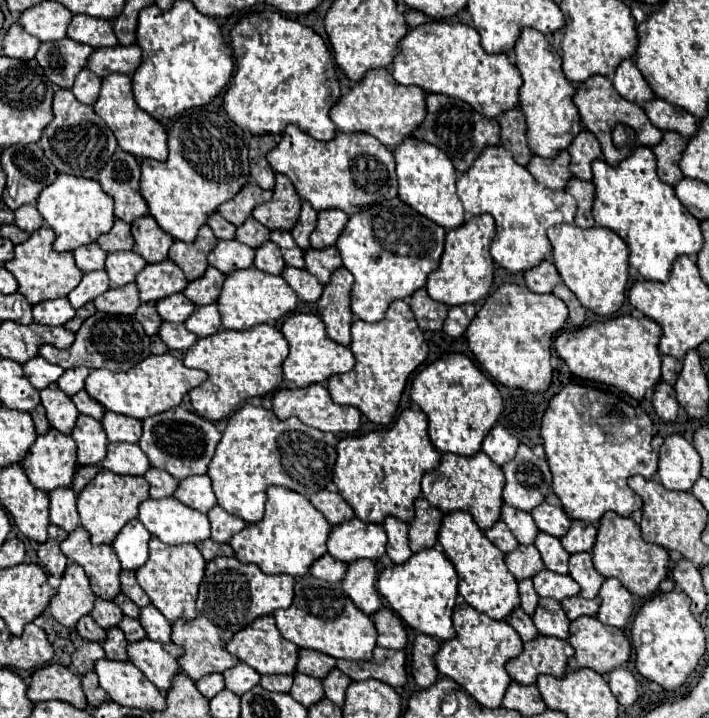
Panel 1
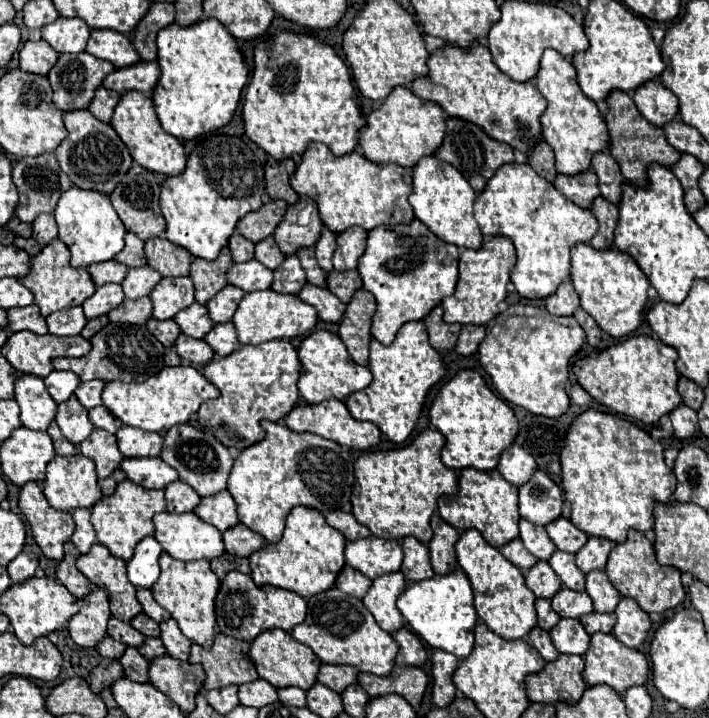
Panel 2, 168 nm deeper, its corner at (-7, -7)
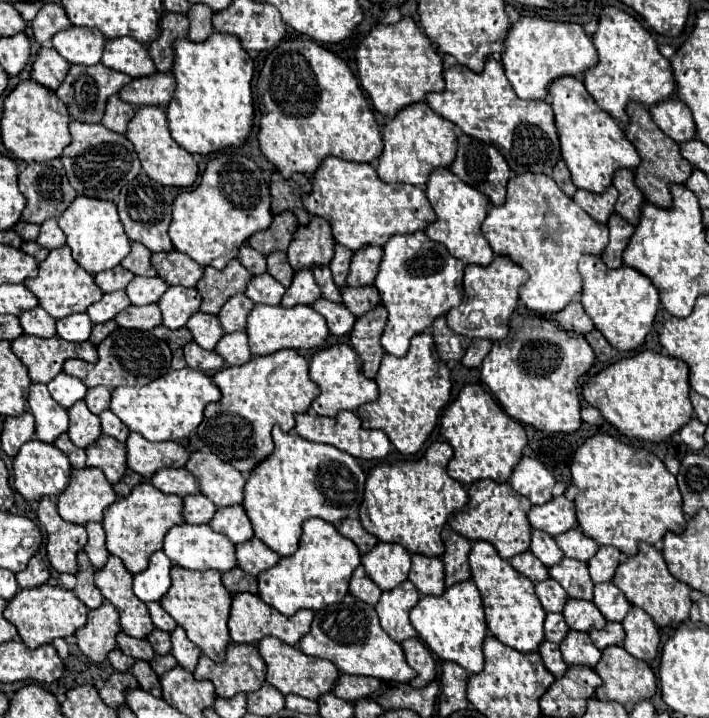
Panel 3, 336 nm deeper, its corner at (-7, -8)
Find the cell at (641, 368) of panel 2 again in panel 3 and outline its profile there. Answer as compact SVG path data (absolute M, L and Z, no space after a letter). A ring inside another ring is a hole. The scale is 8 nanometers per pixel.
M645 349L605 367L597 375L591 375L581 389L581 395L623 435L643 441L665 441L693 415L693 407L687 397L687 375L689 367L685 361Z

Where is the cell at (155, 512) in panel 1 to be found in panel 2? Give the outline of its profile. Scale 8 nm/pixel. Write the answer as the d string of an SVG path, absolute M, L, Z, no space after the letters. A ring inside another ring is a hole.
M163 512L163 514L157 514L153 518L155 522L155 540L163 546L163 550L177 558L177 560L183 560L183 562L191 562L191 560L213 560L213 558L219 558L223 552L225 552L225 546L223 546L223 538L221 538L221 532L211 526L211 524L205 524L203 520L199 520L193 512L189 514L171 514L171 512Z

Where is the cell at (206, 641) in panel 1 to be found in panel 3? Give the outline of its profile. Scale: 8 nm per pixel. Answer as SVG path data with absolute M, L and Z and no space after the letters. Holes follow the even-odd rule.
M227 645L223 663L215 663L201 655L193 673L197 679L211 679L219 697L233 697L235 693L249 693L265 683L265 661L261 661L255 645Z

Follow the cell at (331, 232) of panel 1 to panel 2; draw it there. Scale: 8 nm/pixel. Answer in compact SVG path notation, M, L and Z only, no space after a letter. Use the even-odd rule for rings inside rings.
M349 228L341 236L337 236L337 250L333 256L335 270L357 270L359 256L363 256L363 248L367 248L367 230Z

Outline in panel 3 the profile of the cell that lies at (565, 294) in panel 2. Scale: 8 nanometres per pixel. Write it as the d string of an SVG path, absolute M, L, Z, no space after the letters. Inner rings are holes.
M571 301L565 309L561 309L557 315L555 315L555 321L567 329L567 331L577 331L581 335L589 333L593 329L593 321L589 319L589 315L585 313L581 301Z

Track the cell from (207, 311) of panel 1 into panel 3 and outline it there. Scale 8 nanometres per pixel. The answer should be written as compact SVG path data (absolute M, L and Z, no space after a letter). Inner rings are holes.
M245 331L227 333L225 337L219 339L219 345L215 347L215 351L225 359L227 365L243 365L251 359Z

